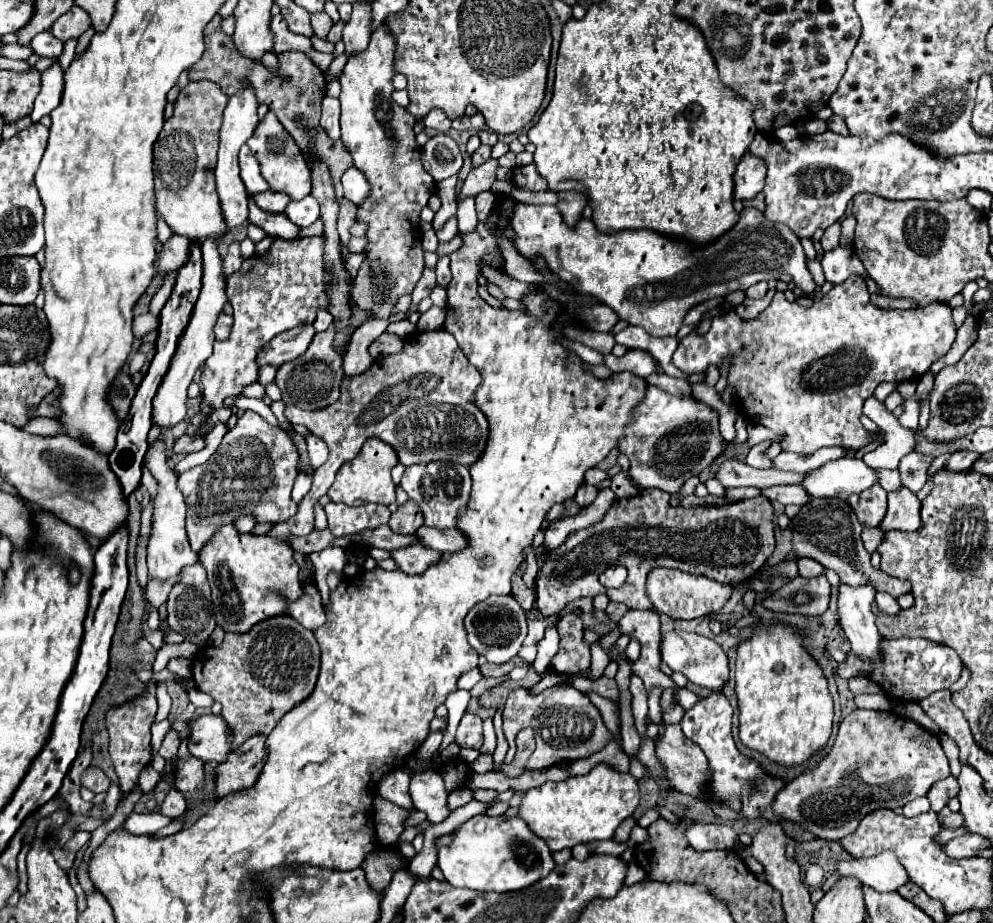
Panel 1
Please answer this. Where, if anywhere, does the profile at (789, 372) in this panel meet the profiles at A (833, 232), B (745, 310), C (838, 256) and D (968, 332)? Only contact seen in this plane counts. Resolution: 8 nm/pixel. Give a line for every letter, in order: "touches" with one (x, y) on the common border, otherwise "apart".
A: apart
B: touches (759, 313)
C: touches (846, 279)
D: touches (945, 353)

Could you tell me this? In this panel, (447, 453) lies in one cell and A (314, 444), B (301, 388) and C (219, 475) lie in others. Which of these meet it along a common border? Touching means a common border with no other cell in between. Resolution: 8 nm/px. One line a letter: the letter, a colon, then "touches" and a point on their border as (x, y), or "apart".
A: touches (325, 444)
B: touches (323, 407)
C: touches (289, 519)

